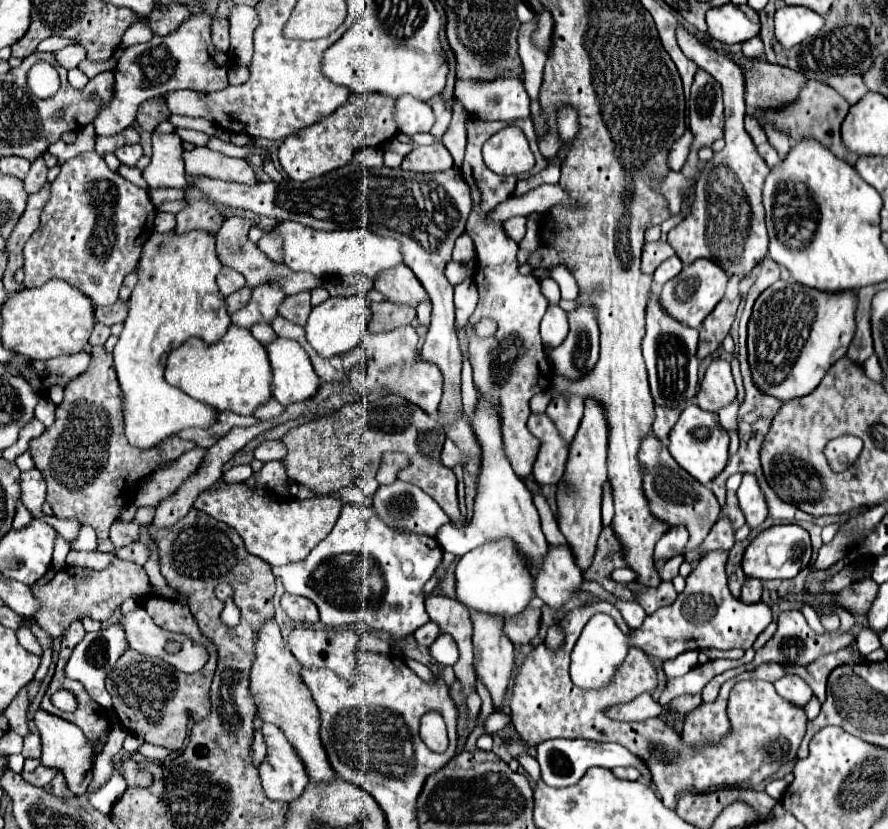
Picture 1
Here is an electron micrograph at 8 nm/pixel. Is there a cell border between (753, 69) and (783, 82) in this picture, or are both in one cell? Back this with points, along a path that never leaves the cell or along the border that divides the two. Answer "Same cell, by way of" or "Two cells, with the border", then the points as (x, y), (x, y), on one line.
Same cell, by way of (768, 70)

